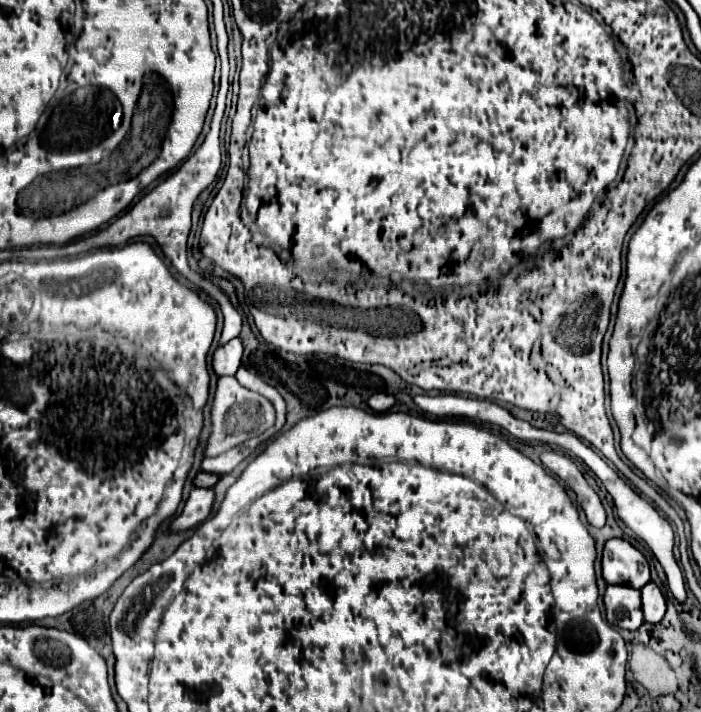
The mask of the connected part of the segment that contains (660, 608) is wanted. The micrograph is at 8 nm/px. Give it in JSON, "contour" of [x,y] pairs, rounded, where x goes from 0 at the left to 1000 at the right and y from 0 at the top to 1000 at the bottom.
{"contour":[[[933,816],[916,824],[916,858],[924,875],[939,875],[950,861],[950,841]]]}

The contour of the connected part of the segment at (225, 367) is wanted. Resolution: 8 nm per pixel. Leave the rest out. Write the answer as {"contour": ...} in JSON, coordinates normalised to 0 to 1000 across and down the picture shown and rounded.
{"contour":[[[342,473],[311,487],[308,496],[302,499],[302,515],[308,527],[334,527],[345,510],[345,496],[348,496],[348,485]]]}

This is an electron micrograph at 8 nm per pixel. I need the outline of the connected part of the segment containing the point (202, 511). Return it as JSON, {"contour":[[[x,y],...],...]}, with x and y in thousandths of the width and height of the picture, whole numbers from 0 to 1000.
{"contour":[[[274,687],[260,723],[243,729],[243,743],[245,746],[265,746],[271,740],[285,737],[291,729],[300,726],[302,712],[305,712],[305,701],[308,701],[308,695],[302,687]]]}

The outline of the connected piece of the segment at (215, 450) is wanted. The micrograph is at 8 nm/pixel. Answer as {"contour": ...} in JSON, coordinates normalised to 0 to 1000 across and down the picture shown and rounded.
{"contour":[[[314,529],[302,572],[302,614],[297,619],[294,642],[314,639],[328,628],[337,628],[359,614],[374,611],[379,603],[391,597],[391,591],[394,591],[394,580],[382,560],[377,560],[371,552],[348,546],[337,529]]]}

